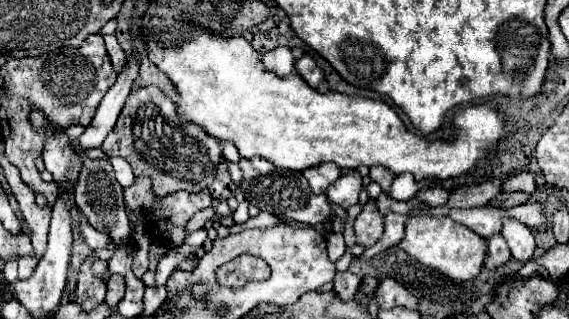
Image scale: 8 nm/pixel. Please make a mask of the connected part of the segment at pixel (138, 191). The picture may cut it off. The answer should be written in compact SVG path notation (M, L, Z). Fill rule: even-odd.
M136 178L132 186L124 188L124 202L126 202L128 218L130 218L130 228L132 228L130 238L134 240L134 224L140 222L140 224L144 226L144 232L146 232L148 238L150 238L150 244L154 244L154 246L158 246L158 248L162 250L160 256L152 256L152 258L150 258L150 266L154 268L154 266L160 262L160 258L168 256L168 252L178 250L178 248L184 244L188 220L190 220L196 212L212 206L212 196L210 196L208 190L200 190L200 192L196 192L196 194L176 192L176 194L168 194L168 198L156 198L150 188L152 188L152 182L148 182L148 178Z

